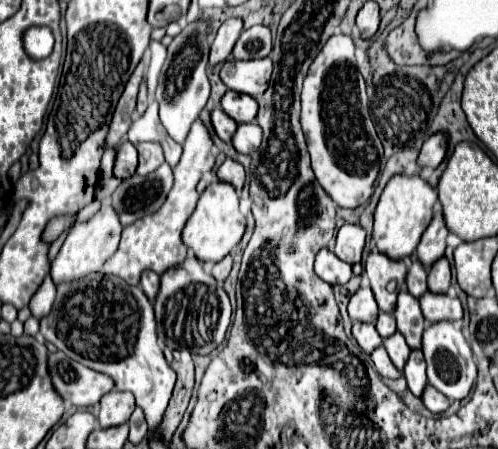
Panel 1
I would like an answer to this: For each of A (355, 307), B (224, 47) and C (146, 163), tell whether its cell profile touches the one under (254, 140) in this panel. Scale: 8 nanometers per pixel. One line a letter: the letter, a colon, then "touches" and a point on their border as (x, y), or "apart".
A: apart
B: apart
C: apart

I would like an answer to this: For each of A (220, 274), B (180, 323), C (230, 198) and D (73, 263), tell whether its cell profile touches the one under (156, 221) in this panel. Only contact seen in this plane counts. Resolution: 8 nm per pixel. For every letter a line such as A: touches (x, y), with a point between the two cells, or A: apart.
A: apart
B: touches (176, 265)
C: touches (185, 225)
D: touches (115, 252)

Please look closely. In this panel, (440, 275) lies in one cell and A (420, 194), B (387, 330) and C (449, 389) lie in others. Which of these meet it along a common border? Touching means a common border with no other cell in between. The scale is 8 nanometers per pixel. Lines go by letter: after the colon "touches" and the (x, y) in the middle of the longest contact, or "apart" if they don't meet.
A: apart
B: apart
C: apart

